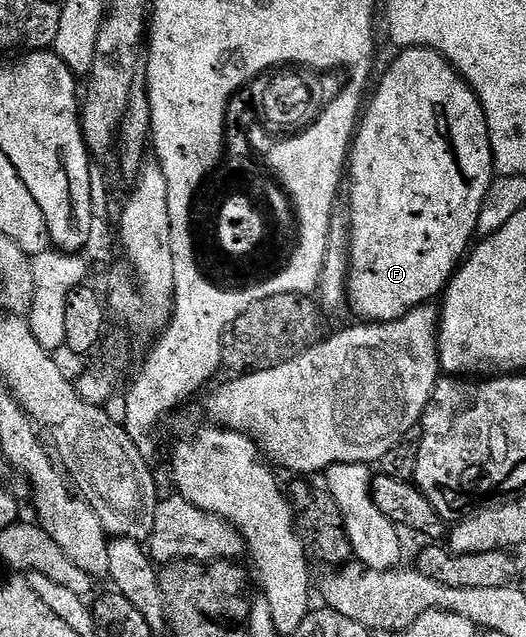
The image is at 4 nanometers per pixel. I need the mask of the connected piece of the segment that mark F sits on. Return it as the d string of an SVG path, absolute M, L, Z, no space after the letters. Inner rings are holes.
M405 48L398 54L401 55L390 64L389 71L382 76L381 83L377 86L377 95L370 102L368 99L367 105L364 107L353 137L353 145L347 163L347 194L349 190L347 207L350 218L347 302L349 306L353 305L354 312L361 317L358 319L364 320L366 323L399 320L403 315L412 312L416 306L432 303L434 301L432 298L436 294L438 297L444 291L445 287L449 285L449 279L453 277L457 267L461 265L474 241L477 234L479 212L483 208L487 188L495 177L493 149L489 139L487 120L475 91L458 74L457 69L437 50Z

